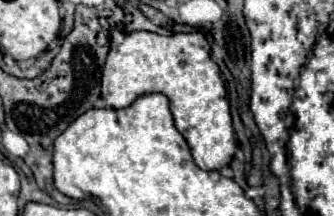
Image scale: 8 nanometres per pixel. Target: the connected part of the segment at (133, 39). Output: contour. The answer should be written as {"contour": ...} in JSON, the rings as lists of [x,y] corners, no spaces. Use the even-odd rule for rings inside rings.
{"contour":[[[134,32],[134,34],[128,34],[120,46],[108,52],[108,58],[102,67],[100,95],[106,103],[105,108],[128,108],[138,96],[150,94],[150,92],[162,92],[170,98],[174,124],[178,132],[186,138],[192,150],[192,158],[202,170],[222,170],[224,166],[230,164],[236,150],[230,104],[226,98],[224,82],[220,78],[220,68],[210,58],[210,44],[206,42],[202,32],[170,34],[170,36],[160,36],[152,32]]]}

